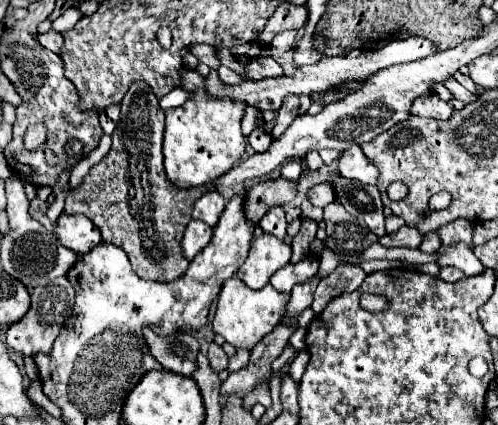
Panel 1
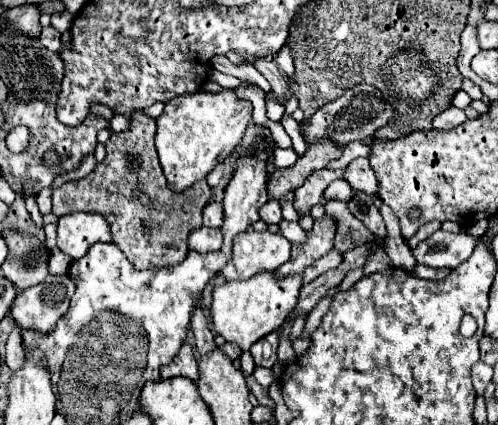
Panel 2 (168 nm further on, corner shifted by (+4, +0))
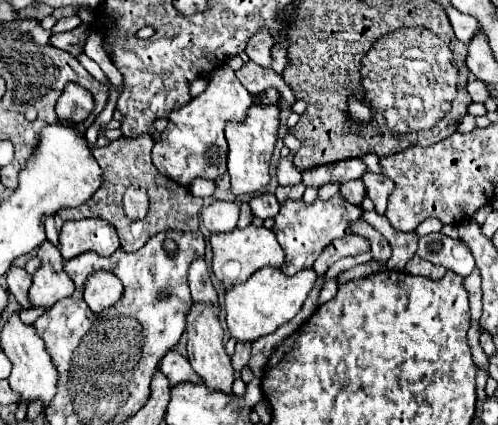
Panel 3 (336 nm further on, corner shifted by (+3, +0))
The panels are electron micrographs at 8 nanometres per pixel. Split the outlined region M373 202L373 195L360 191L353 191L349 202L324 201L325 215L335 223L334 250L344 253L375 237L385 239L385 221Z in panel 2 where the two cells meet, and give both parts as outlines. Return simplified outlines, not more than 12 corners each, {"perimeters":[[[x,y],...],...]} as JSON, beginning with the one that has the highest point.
{"perimeters":[[[353,191],[346,204],[375,237],[385,239],[385,221],[373,195]],[[324,201],[335,223],[333,249],[347,252],[375,236],[346,202]]]}

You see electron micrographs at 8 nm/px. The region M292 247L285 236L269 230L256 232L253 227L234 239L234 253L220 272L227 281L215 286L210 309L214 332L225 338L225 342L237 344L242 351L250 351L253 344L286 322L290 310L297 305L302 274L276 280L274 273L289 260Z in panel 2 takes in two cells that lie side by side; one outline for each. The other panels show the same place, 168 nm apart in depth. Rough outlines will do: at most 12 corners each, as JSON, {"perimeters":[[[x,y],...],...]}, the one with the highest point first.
{"perimeters":[[[253,227],[234,239],[220,275],[245,281],[291,257],[292,242]],[[302,274],[215,286],[214,332],[242,351],[280,328]]]}

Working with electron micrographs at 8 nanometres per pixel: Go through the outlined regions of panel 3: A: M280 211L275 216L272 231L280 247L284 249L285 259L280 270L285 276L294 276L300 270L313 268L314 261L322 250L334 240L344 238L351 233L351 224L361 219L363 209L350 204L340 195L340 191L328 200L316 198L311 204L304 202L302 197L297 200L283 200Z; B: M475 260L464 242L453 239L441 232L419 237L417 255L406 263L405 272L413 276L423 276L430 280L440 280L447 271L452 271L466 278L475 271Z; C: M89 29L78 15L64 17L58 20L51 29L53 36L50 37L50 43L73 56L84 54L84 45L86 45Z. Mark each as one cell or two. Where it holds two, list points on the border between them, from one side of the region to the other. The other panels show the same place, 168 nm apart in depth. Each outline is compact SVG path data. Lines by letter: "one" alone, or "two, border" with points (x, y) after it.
A: one
B: two, border (416, 255), (427, 259), (435, 265), (442, 265), (447, 270)
C: two, border (82, 23), (72, 29), (53, 33)

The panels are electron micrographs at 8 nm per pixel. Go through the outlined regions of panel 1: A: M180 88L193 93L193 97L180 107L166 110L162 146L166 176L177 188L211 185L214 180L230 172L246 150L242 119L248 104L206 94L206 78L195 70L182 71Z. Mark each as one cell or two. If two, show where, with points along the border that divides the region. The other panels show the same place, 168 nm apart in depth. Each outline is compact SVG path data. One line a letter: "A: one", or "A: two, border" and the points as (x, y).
A: one

